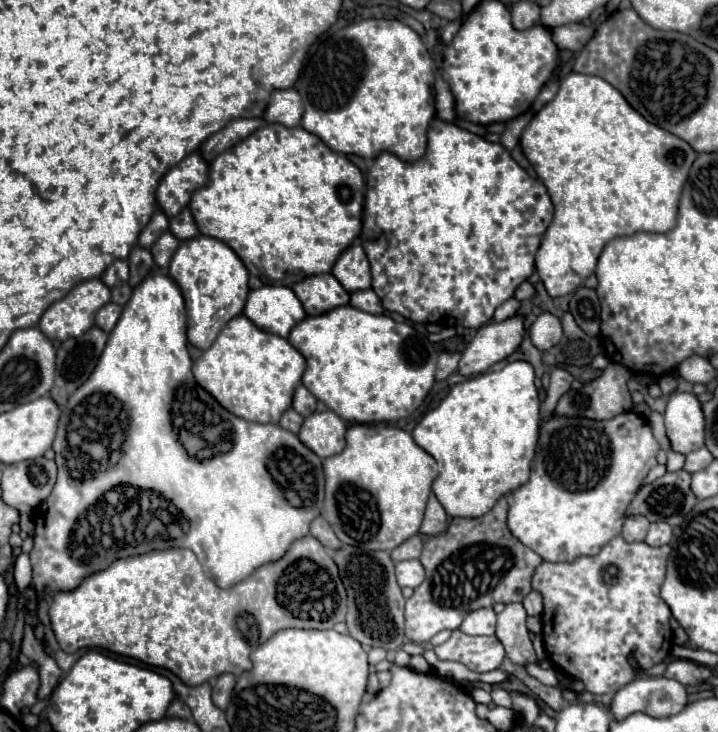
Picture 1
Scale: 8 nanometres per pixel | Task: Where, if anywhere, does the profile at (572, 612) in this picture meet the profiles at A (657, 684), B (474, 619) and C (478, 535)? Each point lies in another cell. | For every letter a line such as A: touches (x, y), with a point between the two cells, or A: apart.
A: touches (627, 683)
B: apart
C: touches (532, 575)

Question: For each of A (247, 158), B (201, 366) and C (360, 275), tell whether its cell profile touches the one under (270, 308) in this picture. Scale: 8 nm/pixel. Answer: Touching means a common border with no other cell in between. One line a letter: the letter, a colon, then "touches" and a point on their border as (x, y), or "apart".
A: touches (277, 284)
B: touches (263, 329)
C: apart

